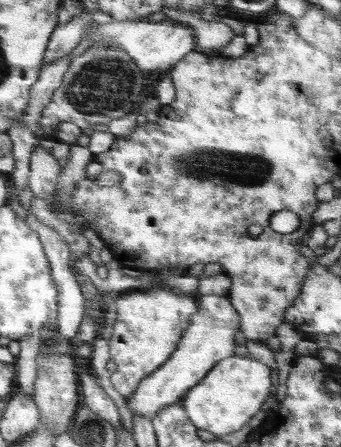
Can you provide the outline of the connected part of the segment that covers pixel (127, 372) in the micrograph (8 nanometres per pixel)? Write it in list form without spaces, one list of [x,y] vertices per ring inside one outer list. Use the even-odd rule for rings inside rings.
[[[164,288],[143,289],[119,295],[115,309],[117,318],[113,323],[110,339],[110,359],[117,365],[110,381],[115,391],[129,398],[138,389],[142,380],[159,369],[178,349],[181,335],[191,325],[191,316],[198,312],[198,295],[177,293]]]

